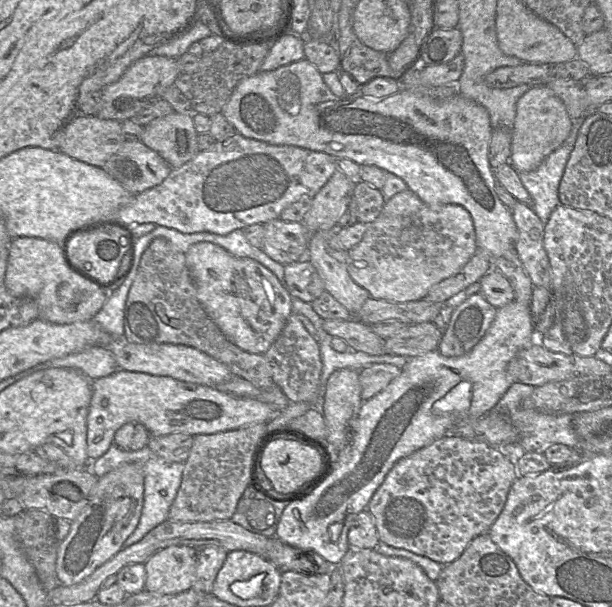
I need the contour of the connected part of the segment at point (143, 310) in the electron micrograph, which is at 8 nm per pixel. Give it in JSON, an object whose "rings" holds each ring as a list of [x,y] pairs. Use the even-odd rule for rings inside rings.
{"rings":[[[164,238],[153,239],[142,253],[136,275],[128,291],[124,307],[122,340],[137,344],[174,344],[195,348],[225,364],[233,375],[249,381],[258,389],[276,386],[264,354],[248,353],[230,342],[209,318],[197,299],[196,286],[188,271],[185,255]]]}

